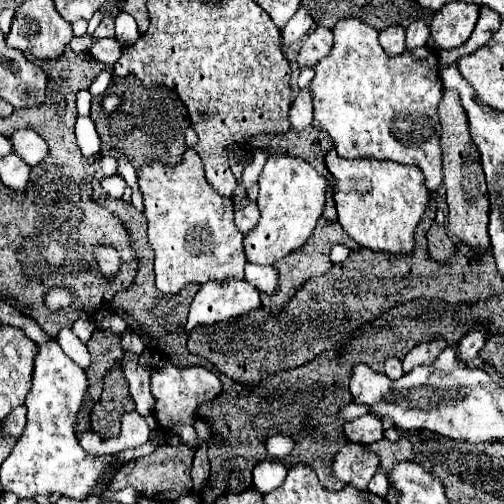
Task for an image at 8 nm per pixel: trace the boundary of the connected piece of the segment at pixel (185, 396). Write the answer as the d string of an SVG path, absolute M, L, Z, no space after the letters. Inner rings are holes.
M167 362L161 368L153 370L153 374L151 374L151 392L157 400L153 414L159 420L161 430L169 436L181 436L183 442L189 444L189 446L197 446L195 430L193 430L193 422L197 418L197 406L203 404L203 402L213 400L221 392L219 376L209 372L207 368L201 368L201 366L177 368L175 364Z

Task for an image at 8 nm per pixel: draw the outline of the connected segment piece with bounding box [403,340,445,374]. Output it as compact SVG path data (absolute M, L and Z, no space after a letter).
M435 340L431 344L419 344L415 346L405 358L403 358L403 370L405 374L411 372L415 366L429 366L437 360L437 356L443 352L445 344L443 340Z

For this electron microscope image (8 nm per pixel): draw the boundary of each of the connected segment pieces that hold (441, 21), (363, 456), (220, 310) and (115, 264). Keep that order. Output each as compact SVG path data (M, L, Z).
M451 2L435 12L431 20L431 38L439 50L453 50L467 42L479 16L477 4Z
M347 442L333 460L333 476L357 490L367 490L369 480L379 468L379 456L361 444Z
M247 280L207 282L197 290L191 302L184 330L189 334L195 324L217 324L249 314L255 308L261 308L259 292Z
M101 246L101 248L97 248L95 260L99 262L99 268L101 268L101 272L103 272L107 278L111 278L111 276L119 270L119 264L121 264L117 252L115 252L111 246Z

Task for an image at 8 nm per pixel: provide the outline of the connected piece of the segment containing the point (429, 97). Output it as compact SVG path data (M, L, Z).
M357 18L339 20L333 28L333 34L333 50L313 68L315 78L309 86L313 96L311 126L319 132L329 134L337 148L337 154L343 158L371 158L417 164L425 174L425 184L429 192L435 192L441 184L439 178L443 178L443 160L439 144L441 126L437 120L437 106L443 98L443 86L439 84L437 52L429 46L421 46L391 58L379 46L377 30Z

